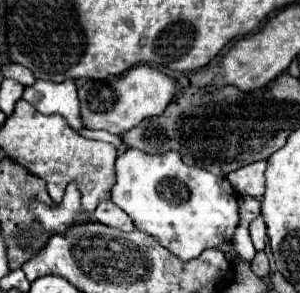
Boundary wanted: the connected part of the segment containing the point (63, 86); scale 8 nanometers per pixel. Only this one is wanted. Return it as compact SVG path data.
M37 80L33 86L25 88L23 100L35 106L41 114L59 114L69 122L69 126L83 128L83 122L79 120L79 100L75 82L55 84Z

